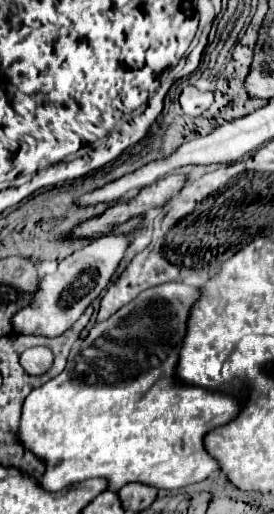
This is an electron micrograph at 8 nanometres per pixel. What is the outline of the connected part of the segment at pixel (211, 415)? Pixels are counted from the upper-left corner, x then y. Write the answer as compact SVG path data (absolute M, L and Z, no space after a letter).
M162 283L142 291L118 313L96 323L88 337L72 347L66 369L26 397L18 435L26 449L46 461L48 467L40 479L46 491L60 491L92 477L104 477L112 491L132 481L158 489L180 489L220 471L220 463L204 447L204 435L230 423L240 413L246 403L246 389L232 395L186 385L176 377L190 309L200 297L200 287L186 283Z

